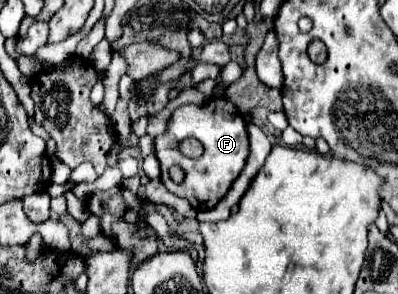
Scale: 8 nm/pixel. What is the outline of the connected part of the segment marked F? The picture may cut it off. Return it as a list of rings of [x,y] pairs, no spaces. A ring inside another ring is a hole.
[[[215,96],[201,106],[197,106],[197,104],[179,106],[167,122],[167,130],[155,138],[155,156],[161,164],[161,180],[169,192],[173,192],[177,196],[179,196],[179,192],[183,192],[181,198],[189,200],[189,204],[199,212],[211,210],[227,194],[233,180],[239,176],[241,168],[247,162],[249,142],[247,142],[245,120],[239,114],[239,110],[235,108],[235,104],[225,96]],[[189,136],[197,138],[204,147],[202,156],[197,160],[191,160],[179,152],[179,142]],[[175,164],[181,166],[185,172],[185,178],[183,178],[183,182],[187,182],[185,188],[183,188],[183,182],[181,182],[181,186],[175,186],[175,182],[169,178],[167,168],[171,168]]]

